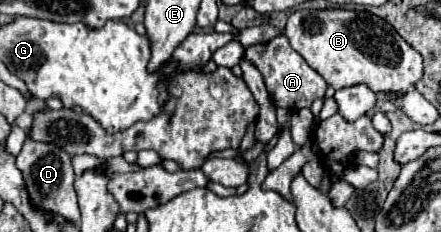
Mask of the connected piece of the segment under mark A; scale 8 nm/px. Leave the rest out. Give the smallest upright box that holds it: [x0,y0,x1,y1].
[246,35,328,111]

